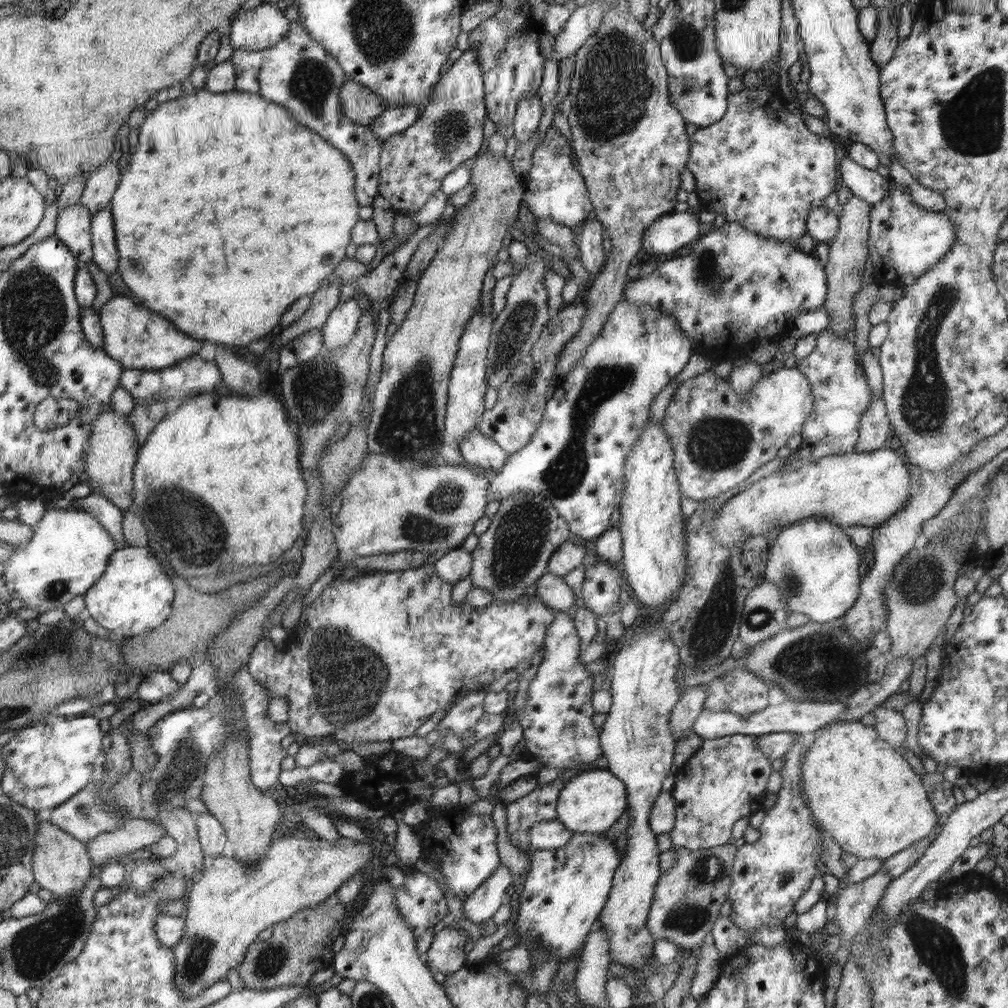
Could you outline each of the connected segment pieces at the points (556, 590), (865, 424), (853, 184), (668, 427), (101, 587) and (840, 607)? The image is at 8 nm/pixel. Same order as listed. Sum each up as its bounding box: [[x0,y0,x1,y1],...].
[[536,573,576,612],[855,396,892,452],[840,156,891,205],[662,366,814,503],[84,546,174,636],[764,518,860,624]]

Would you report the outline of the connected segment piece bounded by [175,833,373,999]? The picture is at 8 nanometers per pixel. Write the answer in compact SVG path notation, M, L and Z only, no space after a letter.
M297 833L278 837L267 854L260 860L253 860L251 864L243 864L237 858L223 854L206 856L201 873L197 874L191 891L184 898L186 907L182 917L185 920L185 931L181 941L175 946L176 989L180 990L186 999L194 999L220 983L230 970L242 965L249 947L256 942L262 930L288 920L300 910L324 903L357 871L365 869L372 858L372 844L368 841L340 837L337 841L328 842L324 839L312 840Z

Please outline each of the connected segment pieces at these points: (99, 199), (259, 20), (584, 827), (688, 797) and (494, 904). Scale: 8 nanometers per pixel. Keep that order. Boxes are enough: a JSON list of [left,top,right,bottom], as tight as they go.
[[79,159,119,214],[230,3,290,52],[557,769,627,834],[669,734,772,850],[463,863,514,925]]

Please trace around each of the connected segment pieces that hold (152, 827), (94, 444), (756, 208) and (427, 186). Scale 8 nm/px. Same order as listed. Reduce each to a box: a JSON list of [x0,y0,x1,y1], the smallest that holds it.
[[87,818,166,867],[83,410,138,511],[687,74,838,253],[379,46,486,212]]

